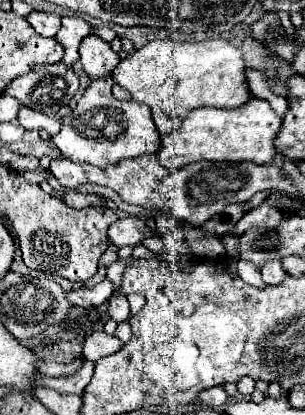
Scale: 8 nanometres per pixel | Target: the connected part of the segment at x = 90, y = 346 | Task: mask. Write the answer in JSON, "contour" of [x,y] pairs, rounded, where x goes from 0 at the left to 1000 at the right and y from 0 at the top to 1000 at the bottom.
{"contour":[[[338,795],[325,800],[305,800],[298,810],[279,814],[279,829],[272,829],[272,858],[285,867],[305,867],[318,872],[331,858],[357,858],[357,853],[377,853],[403,839],[403,824],[384,814],[384,810],[357,807]]]}

